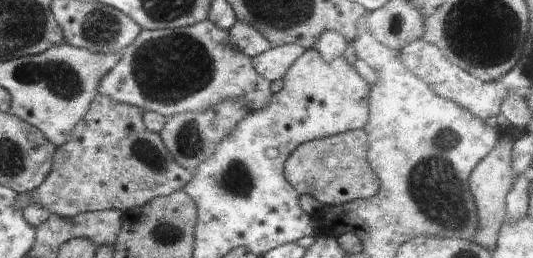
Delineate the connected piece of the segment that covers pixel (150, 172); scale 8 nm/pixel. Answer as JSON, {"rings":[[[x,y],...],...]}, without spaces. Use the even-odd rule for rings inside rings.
{"rings":[[[104,95],[94,97],[86,115],[76,123],[70,140],[65,145],[57,147],[52,159],[52,169],[44,182],[29,193],[18,193],[16,207],[25,210],[26,205],[38,203],[51,214],[64,218],[74,217],[78,213],[112,209],[124,213],[141,207],[156,197],[170,195],[182,189],[182,185],[186,185],[186,181],[192,179],[192,172],[182,168],[170,157],[158,133],[146,129],[143,113],[132,105],[110,101]]]}

